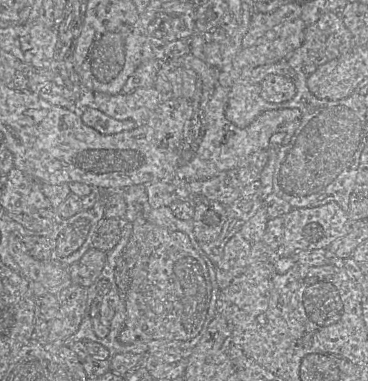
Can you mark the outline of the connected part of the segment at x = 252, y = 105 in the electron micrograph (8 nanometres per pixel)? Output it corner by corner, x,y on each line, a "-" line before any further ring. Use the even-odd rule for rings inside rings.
234,84
228,93
225,117
235,126
245,128
260,114
277,110
279,104
265,101
258,84

